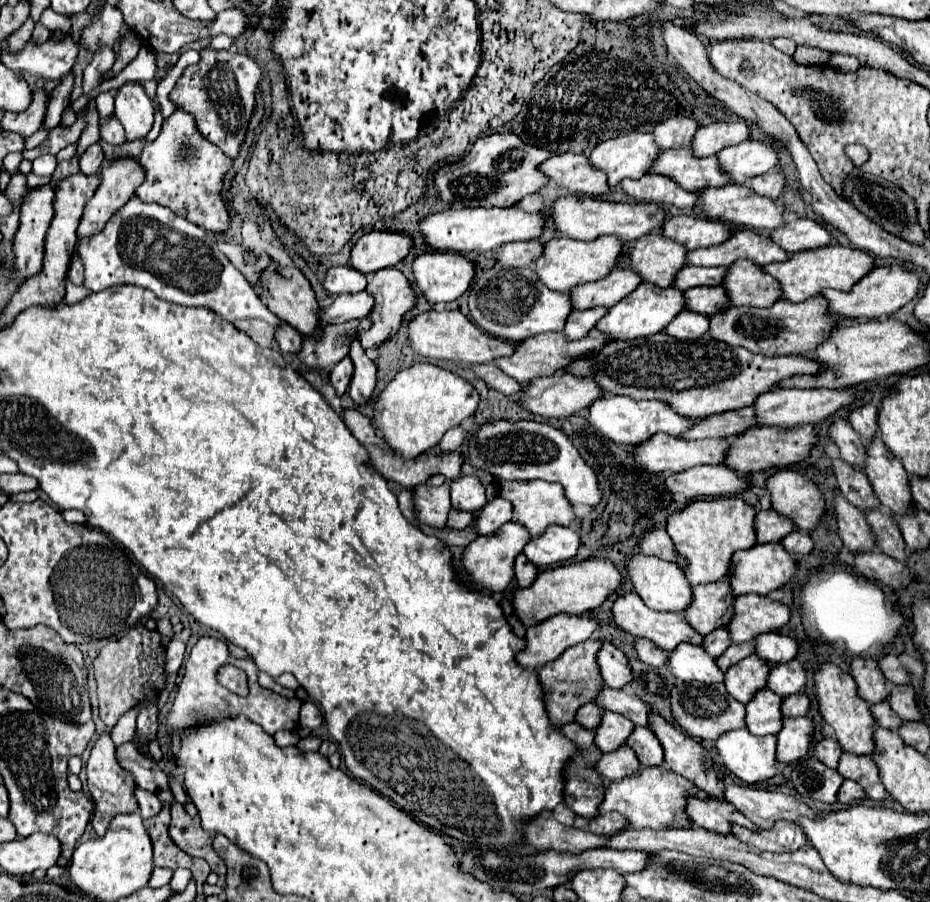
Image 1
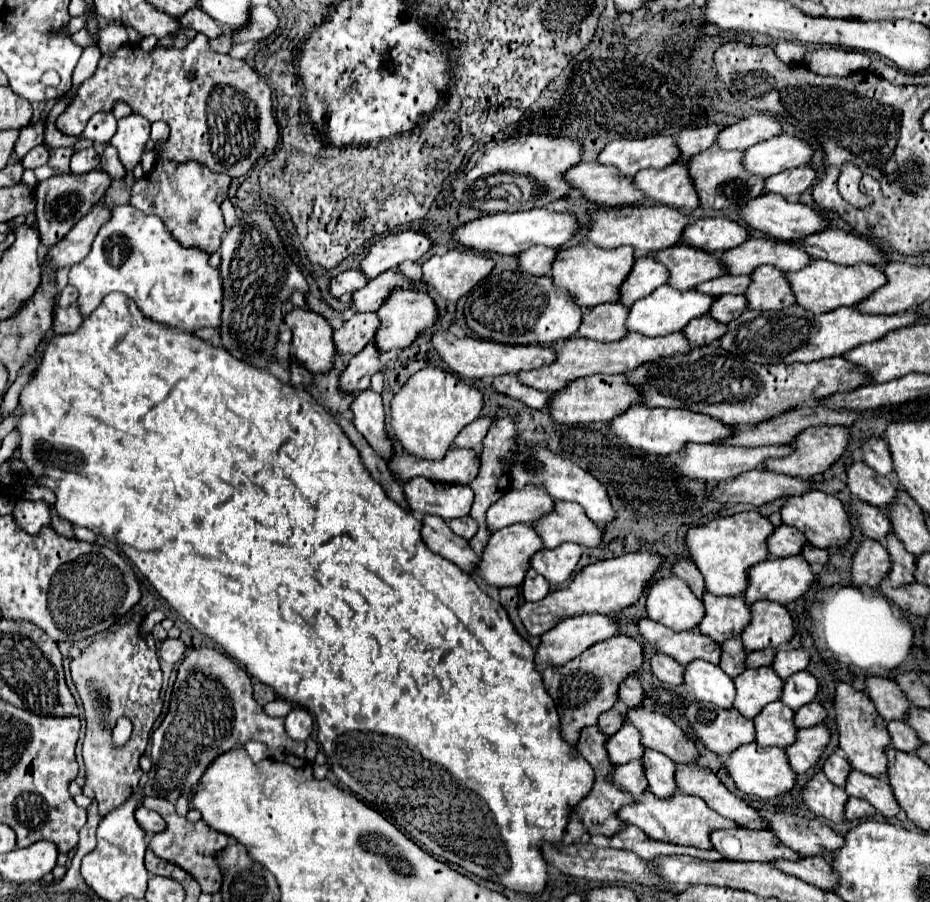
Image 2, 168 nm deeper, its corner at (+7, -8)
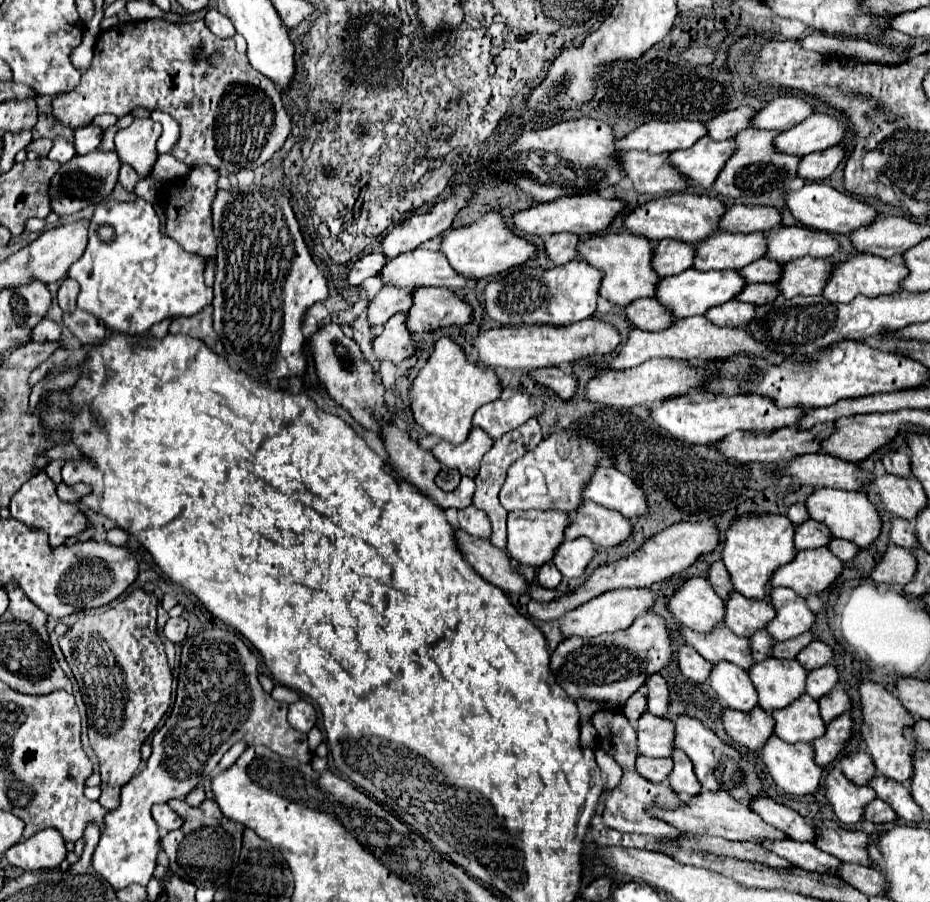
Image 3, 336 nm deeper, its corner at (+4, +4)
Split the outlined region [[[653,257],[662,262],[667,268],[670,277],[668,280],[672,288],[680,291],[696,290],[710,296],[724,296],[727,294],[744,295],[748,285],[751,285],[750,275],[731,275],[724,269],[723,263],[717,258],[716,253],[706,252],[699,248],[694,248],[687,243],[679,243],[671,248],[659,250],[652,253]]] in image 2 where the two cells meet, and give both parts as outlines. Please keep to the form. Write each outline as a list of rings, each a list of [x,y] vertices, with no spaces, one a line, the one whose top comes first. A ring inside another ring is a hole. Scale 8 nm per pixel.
[[[684,242],[652,255],[667,268],[669,285],[680,291],[692,290],[702,282],[728,274],[716,253],[691,247]]]
[[[728,273],[719,278],[707,280],[707,282],[696,285],[694,290],[715,297],[727,294],[744,295],[748,285],[751,285],[751,281],[750,275],[731,275]]]

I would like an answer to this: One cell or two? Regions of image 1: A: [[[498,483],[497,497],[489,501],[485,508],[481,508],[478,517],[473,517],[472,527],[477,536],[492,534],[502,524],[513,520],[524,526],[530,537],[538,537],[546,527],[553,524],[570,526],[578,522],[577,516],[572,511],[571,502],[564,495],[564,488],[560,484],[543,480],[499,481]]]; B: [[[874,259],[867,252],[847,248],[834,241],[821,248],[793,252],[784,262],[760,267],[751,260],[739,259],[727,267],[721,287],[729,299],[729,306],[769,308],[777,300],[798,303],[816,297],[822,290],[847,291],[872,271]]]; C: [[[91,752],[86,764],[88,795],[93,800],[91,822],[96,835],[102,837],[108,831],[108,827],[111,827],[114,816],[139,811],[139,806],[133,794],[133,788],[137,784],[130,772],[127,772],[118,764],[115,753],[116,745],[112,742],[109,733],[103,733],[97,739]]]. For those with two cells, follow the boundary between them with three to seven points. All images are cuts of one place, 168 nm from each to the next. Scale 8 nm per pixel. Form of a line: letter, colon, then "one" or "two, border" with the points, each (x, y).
A: two, border (497, 497), (506, 499), (511, 504), (514, 519)
B: two, border (762, 267), (777, 282), (782, 298)
C: one

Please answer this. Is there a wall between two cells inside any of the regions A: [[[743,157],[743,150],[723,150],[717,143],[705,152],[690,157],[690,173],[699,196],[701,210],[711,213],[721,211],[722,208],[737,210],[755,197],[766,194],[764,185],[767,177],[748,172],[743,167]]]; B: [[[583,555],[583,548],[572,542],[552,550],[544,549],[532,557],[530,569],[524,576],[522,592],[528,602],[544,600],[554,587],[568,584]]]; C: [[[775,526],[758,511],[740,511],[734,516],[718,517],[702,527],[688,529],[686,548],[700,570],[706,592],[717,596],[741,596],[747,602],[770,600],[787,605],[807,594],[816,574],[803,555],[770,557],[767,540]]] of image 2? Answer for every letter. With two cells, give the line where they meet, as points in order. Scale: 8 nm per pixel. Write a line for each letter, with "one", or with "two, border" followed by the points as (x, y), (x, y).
A: one
B: two, border (530, 568), (532, 567), (554, 586)
C: two, border (769, 557), (756, 563), (748, 571), (744, 594)

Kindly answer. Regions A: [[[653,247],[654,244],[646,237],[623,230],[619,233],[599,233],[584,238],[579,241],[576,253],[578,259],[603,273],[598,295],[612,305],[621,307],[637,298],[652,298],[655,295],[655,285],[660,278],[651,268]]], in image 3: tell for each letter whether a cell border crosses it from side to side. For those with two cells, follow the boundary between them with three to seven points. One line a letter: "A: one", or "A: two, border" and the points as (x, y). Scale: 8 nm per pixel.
A: one

